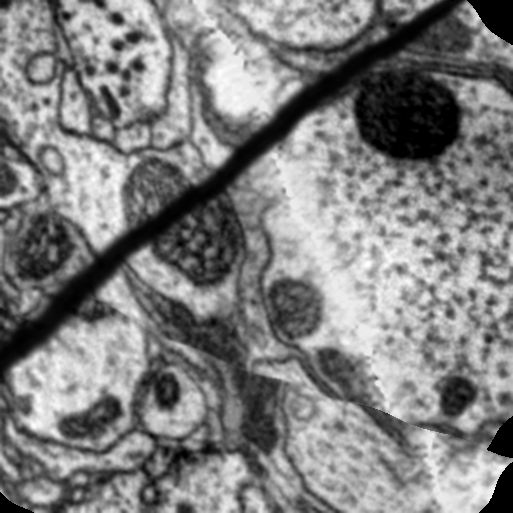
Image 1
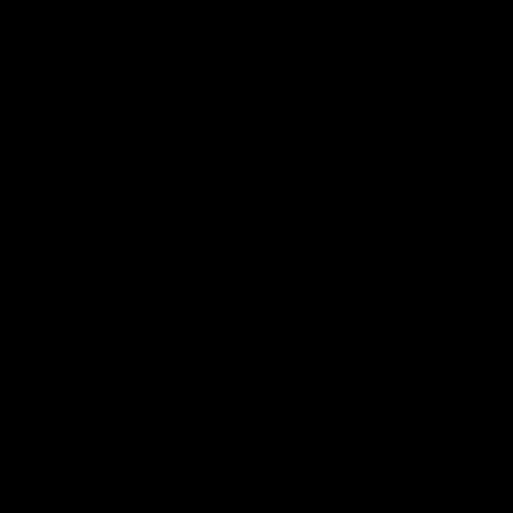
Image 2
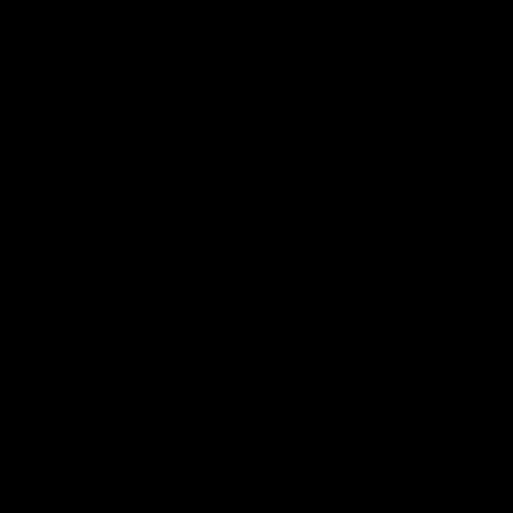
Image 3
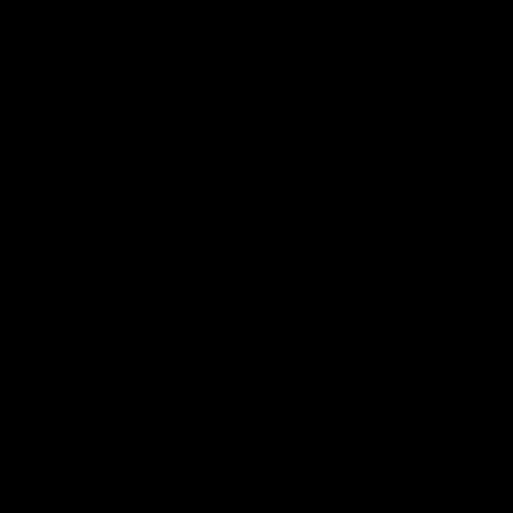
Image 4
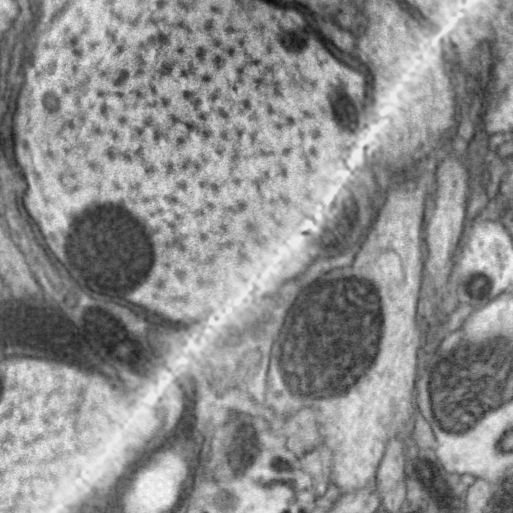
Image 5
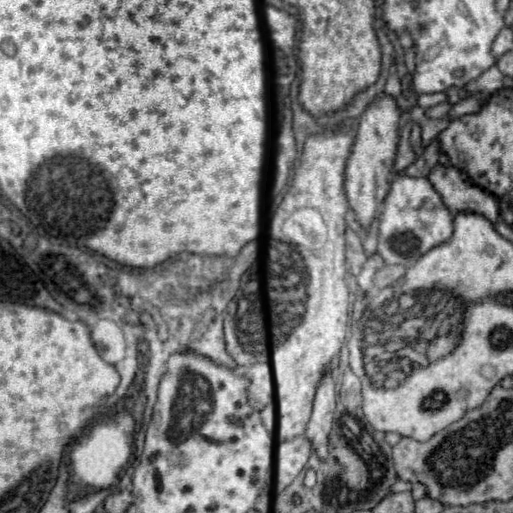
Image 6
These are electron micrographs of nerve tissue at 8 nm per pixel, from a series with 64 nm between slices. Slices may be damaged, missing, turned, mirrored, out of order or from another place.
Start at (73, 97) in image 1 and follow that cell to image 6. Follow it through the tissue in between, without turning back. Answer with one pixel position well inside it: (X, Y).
(285, 462)

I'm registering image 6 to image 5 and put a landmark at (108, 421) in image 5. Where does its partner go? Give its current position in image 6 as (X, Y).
(65, 364)

